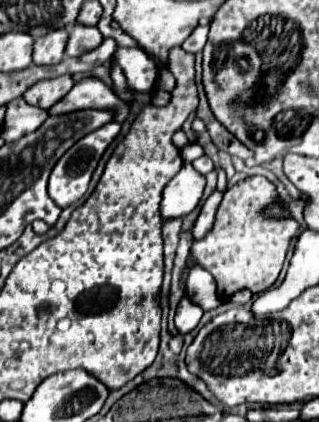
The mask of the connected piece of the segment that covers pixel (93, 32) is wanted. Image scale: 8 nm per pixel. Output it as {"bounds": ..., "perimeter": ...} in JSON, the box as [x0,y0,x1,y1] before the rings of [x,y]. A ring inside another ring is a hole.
{"bounds":[65,25,103,57],"perimeter":[[[73,25],[73,29],[69,31],[65,55],[77,57],[77,55],[81,55],[81,53],[87,53],[87,51],[99,47],[101,41],[103,41],[103,35],[101,35],[101,31],[99,31],[97,27]]]}

